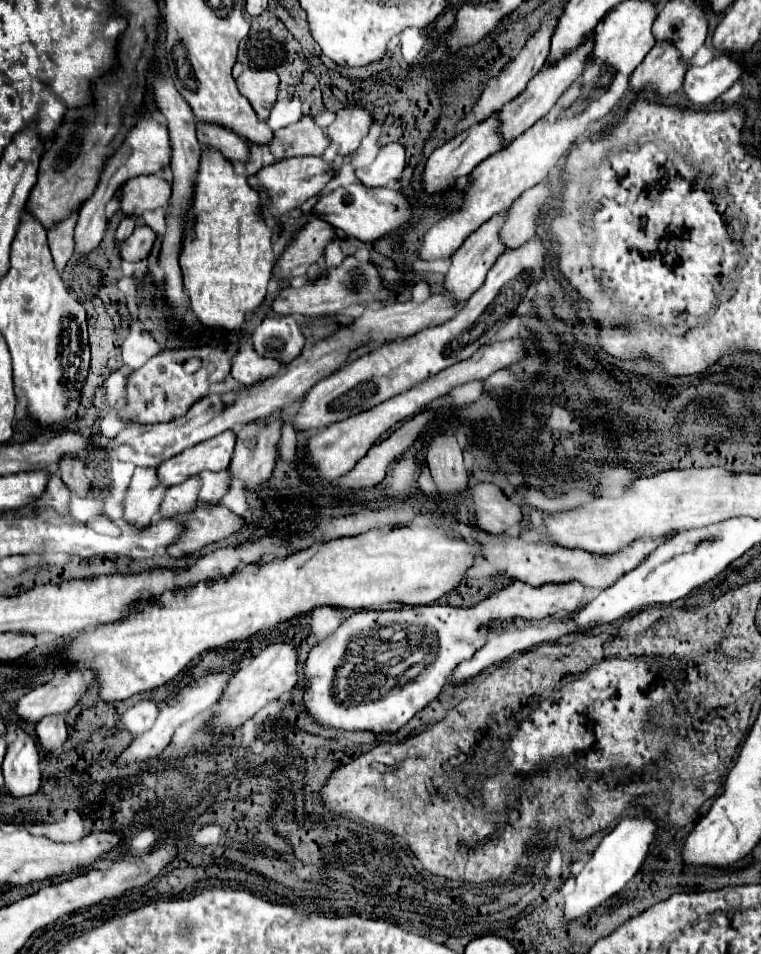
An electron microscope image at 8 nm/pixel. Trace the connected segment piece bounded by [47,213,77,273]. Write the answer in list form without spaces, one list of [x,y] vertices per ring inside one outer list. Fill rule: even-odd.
[[[77,213],[71,215],[69,219],[61,221],[59,225],[55,225],[47,233],[49,249],[51,249],[51,255],[53,255],[53,261],[55,261],[55,267],[57,267],[59,273],[65,269],[65,265],[71,259],[71,253],[73,253],[73,227],[75,227],[75,219],[77,219]]]

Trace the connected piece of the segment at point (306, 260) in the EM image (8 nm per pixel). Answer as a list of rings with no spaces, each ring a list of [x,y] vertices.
[[[313,217],[279,257],[281,279],[307,275],[307,269],[325,255],[325,247],[335,237],[335,229],[327,221]]]

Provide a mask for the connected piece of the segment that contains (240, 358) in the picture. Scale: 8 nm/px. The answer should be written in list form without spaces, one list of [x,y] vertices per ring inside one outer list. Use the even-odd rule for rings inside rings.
[[[243,339],[243,351],[235,355],[231,377],[235,377],[243,385],[253,385],[257,381],[277,375],[281,369],[283,369],[283,363],[279,363],[279,359],[257,357],[257,353],[253,351],[251,339]]]

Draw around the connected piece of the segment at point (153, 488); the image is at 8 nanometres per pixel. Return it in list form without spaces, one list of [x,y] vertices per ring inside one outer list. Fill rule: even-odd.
[[[137,467],[125,493],[123,519],[137,529],[147,529],[159,511],[165,491],[167,487],[159,487],[155,483],[155,469]]]

